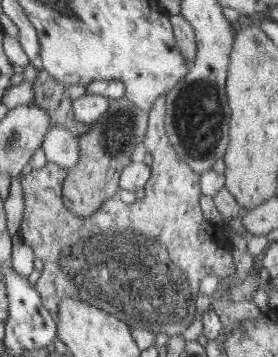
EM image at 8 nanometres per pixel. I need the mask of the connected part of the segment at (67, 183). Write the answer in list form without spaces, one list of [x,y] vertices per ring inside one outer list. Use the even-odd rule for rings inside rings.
[[[125,97],[111,100],[106,113],[92,126],[88,126],[86,134],[78,136],[79,161],[74,168],[67,169],[61,190],[66,210],[80,217],[90,217],[106,198],[116,195],[122,169],[146,138],[148,114]]]

